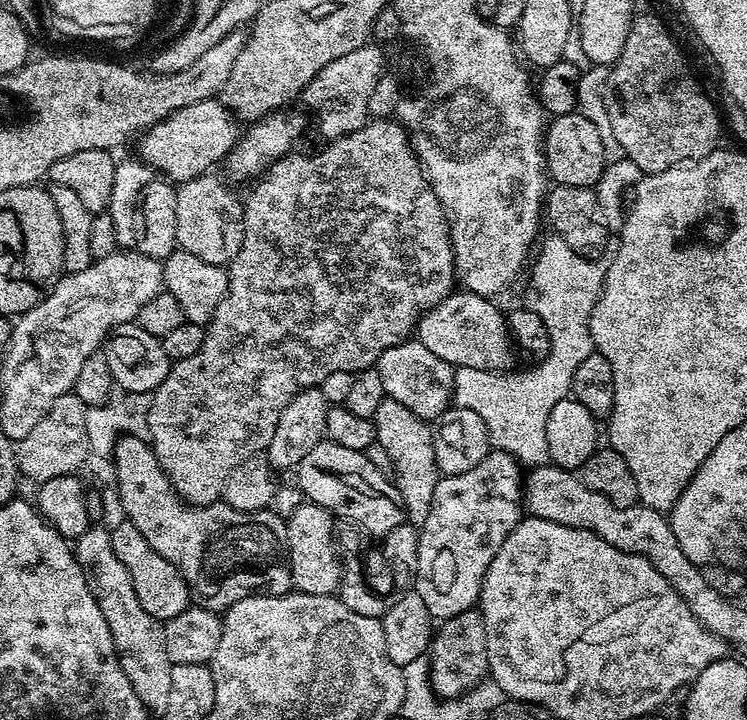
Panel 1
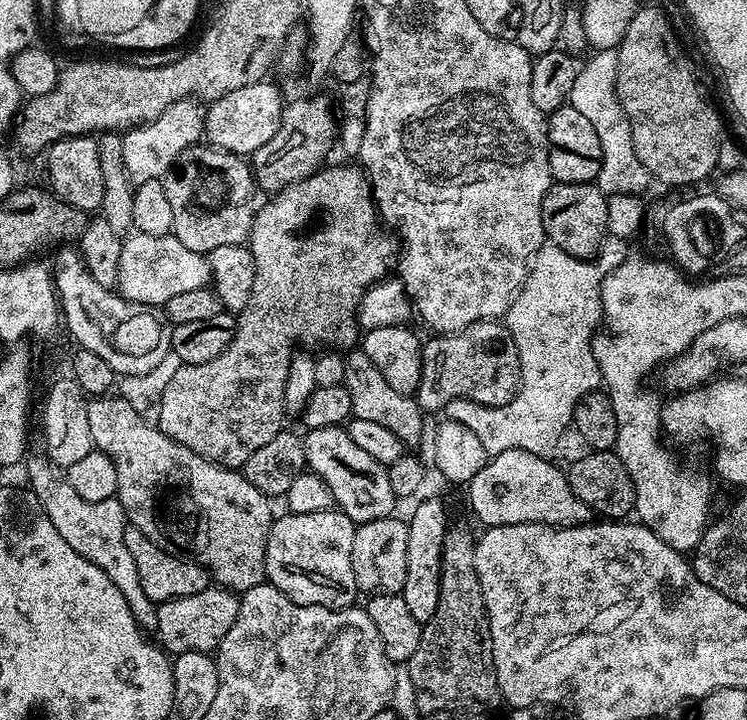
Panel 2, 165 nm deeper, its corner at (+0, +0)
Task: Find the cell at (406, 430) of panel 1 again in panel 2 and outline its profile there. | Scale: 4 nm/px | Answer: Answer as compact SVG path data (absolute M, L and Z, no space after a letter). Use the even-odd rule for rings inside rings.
M352 350L344 356L344 388L350 390L350 402L352 403L352 414L355 418L370 418L370 422L378 422L398 434L398 438L406 446L416 444L424 436L425 413L412 396L402 394L382 378L378 366L366 358L363 350Z

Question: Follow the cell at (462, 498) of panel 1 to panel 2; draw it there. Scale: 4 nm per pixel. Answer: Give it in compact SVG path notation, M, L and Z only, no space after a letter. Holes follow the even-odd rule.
M424 500L412 512L412 520L407 521L408 539L406 540L406 582L402 595L410 615L425 625L439 604L440 586L440 548L443 536L450 525L448 512L440 500Z

